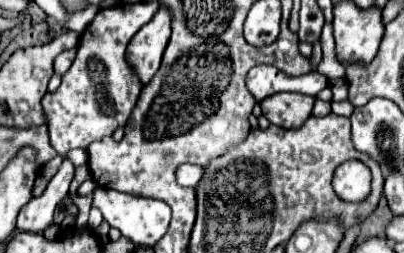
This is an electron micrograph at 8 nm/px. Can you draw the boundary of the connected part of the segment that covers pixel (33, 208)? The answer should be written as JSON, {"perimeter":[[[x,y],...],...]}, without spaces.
{"perimeter":[[[64,159],[58,173],[48,183],[46,191],[40,197],[30,199],[20,209],[18,221],[16,221],[18,231],[42,233],[46,227],[50,227],[54,223],[54,217],[52,217],[54,209],[68,195],[68,187],[72,179],[74,179],[74,165],[68,159]]]}

